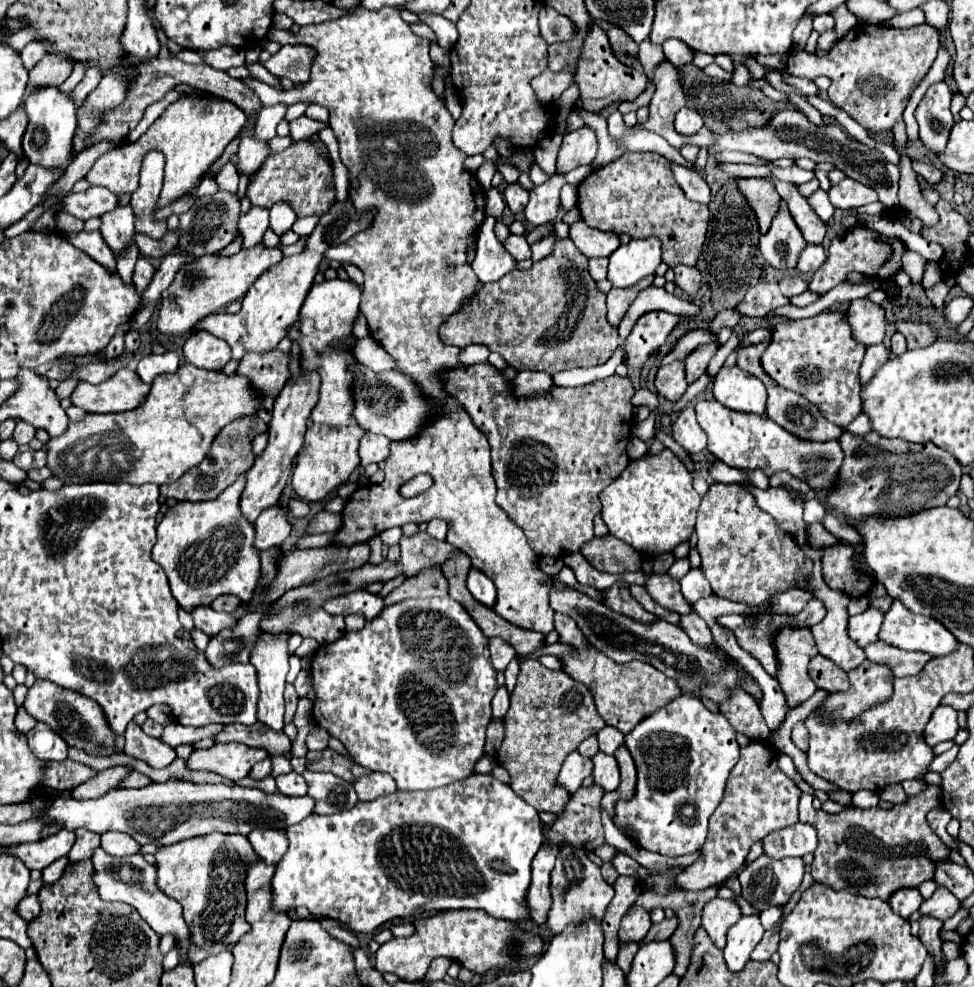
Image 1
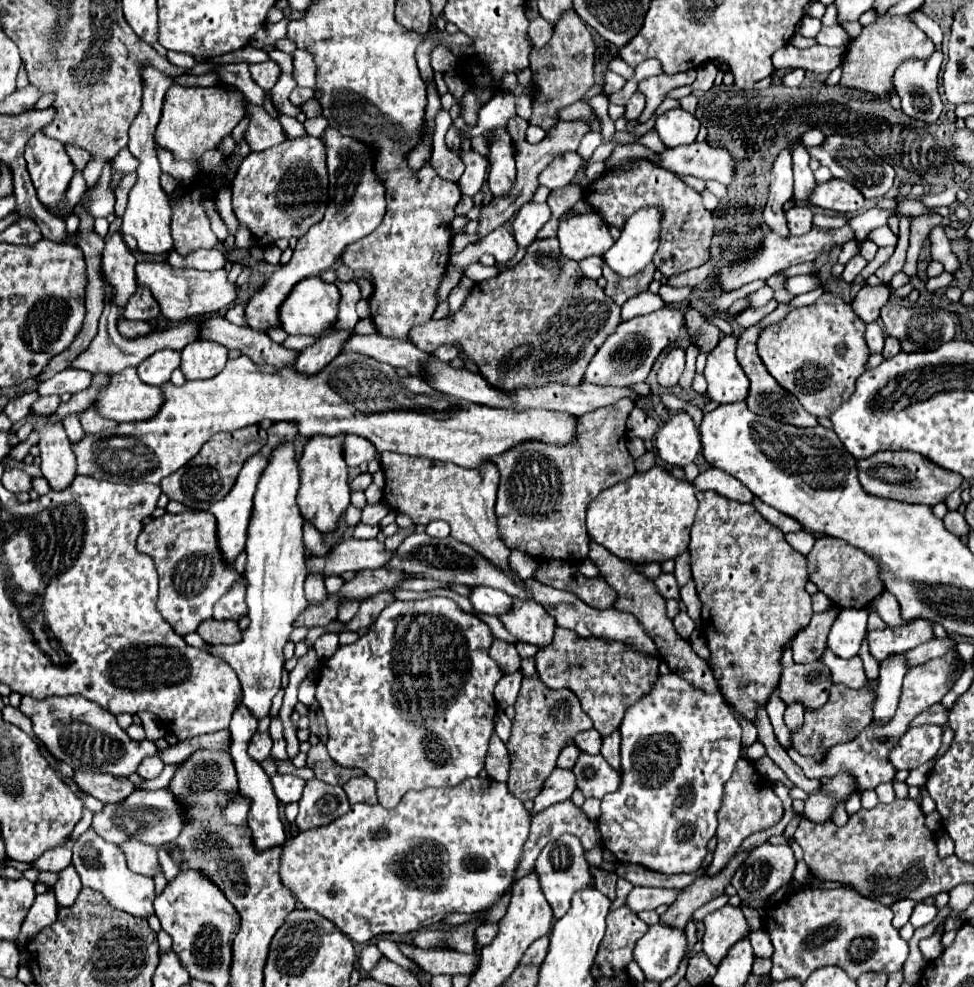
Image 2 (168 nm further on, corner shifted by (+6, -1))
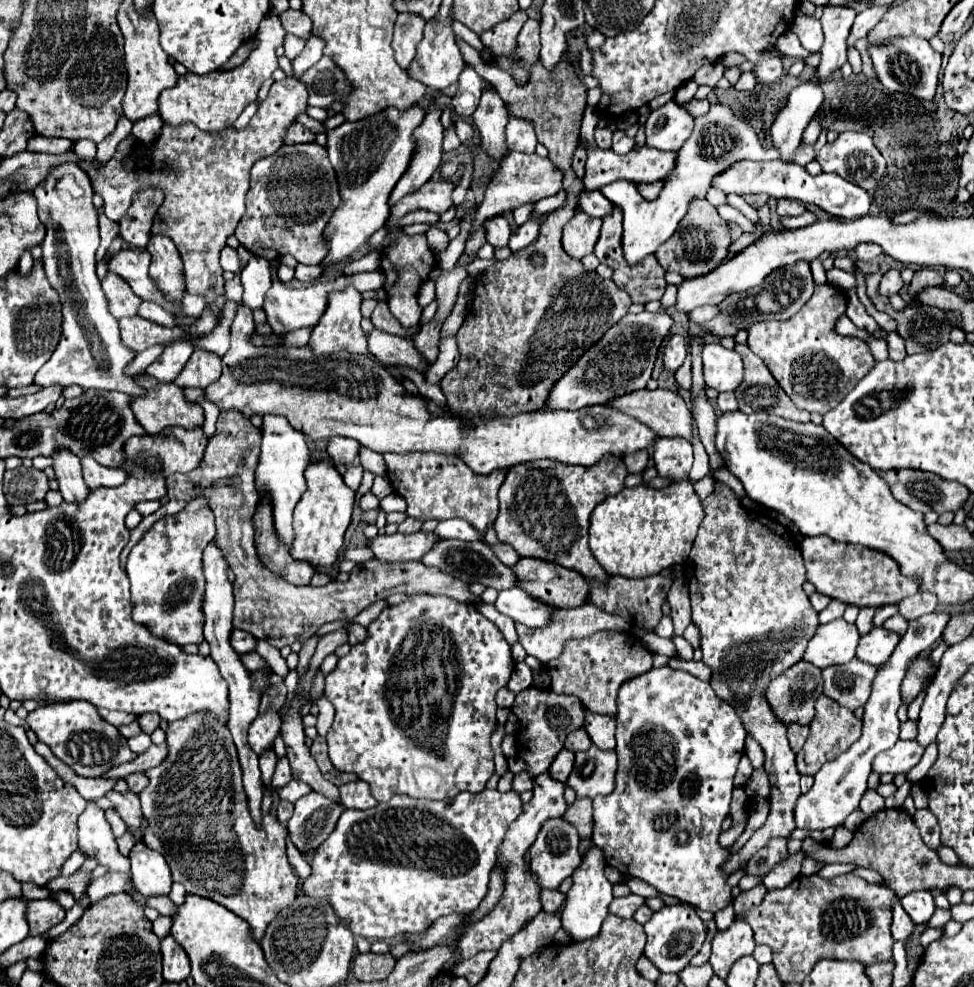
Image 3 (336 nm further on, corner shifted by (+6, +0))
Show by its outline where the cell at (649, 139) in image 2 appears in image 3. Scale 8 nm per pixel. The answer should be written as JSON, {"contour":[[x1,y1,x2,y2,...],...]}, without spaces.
{"contour":[[615,130,615,134,613,134,613,146,611,148,617,154,625,154,625,152,629,152,629,150,635,148,635,140,633,138,627,138,625,132]]}

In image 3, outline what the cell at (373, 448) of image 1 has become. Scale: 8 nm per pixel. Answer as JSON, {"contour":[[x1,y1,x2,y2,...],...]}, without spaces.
{"contour":[[331,438,327,452,337,466,339,464,351,464,359,456,361,444,357,440,349,440,349,438]]}

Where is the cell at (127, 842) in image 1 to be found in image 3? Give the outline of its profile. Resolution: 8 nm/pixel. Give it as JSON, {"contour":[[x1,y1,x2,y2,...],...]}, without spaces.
{"contour":[[137,842,131,852,131,874,133,884,139,894,143,896,157,896,157,894,169,894,171,890,171,872,165,864,165,856,153,848,149,848,145,842]]}

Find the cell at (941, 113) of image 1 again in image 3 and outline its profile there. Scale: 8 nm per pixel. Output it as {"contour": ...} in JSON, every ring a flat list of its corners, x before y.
{"contour":[[899,38,889,46,869,46,879,82,893,92,905,92,917,100,931,102,937,90,937,76,941,68,941,54,937,54,923,38]]}

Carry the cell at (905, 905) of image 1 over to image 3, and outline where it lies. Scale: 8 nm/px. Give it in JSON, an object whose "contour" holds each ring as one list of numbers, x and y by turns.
{"contour":[[897,904,893,906,893,924,891,924,891,934,895,940,905,940,911,932,915,930,913,920,909,918,909,914,905,914,903,906]]}

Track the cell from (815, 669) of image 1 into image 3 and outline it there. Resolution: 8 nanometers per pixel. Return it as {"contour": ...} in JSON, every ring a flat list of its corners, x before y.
{"contour":[[797,662,779,674,767,688,765,698,785,724,809,724,815,716,815,698,823,694,821,670,809,662]]}

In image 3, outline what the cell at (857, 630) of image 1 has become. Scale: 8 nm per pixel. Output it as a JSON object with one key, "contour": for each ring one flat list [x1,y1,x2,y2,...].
{"contour":[[843,618,831,620,817,628,817,634,809,642,803,660,821,670,833,664,845,664,855,658,859,638,861,636,855,624,849,624]]}

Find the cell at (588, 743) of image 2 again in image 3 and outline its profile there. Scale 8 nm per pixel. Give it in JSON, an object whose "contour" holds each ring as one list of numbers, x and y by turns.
{"contour":[[585,728,581,730,575,730,573,734,567,736,565,740,565,748,571,750,571,752,579,752,579,750,589,750,591,746,591,740,589,740,589,734,585,732]]}

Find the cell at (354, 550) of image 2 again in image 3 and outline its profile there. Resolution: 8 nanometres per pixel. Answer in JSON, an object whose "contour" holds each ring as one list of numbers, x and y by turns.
{"contour":[[417,532,417,534,393,534,393,536,377,536,367,540,365,548,373,552,375,560,381,562,409,562,419,560,433,542,439,540,433,532]]}

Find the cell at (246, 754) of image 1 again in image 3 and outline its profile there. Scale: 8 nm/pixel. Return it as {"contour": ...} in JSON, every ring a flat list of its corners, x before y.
{"contour":[[279,712,259,714,249,728,249,744,251,744,253,752,263,754,265,750,269,750,273,746,273,740,275,740,279,728,281,728]]}

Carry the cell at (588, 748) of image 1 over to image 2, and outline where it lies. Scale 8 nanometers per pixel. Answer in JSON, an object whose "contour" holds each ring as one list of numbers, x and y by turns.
{"contour":[[573,743,567,745,567,747,561,751,559,759,557,759,557,767,561,767,561,769,573,769,573,765,575,765,575,761,577,761,579,755,581,755,581,751,579,751]]}

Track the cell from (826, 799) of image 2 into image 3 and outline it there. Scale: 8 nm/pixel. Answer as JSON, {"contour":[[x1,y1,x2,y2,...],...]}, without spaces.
{"contour":[[925,614,917,620,909,622,907,632,901,636,901,642,895,646,893,654,885,664,877,668,877,676,873,680,873,692,865,704,863,714,863,734,861,738,839,758,833,762,827,762,817,774,815,784,807,794,801,794,795,806,795,824,797,828,805,830,825,830,835,828,845,822,845,818,857,810,859,800,863,792,867,790,867,776,871,772,871,764,875,756,899,740,899,720,897,720,897,708,901,706,901,682,909,670,909,664,913,658,917,658,921,652,931,648,935,642,939,642,941,632,945,624,949,622,949,614]]}

